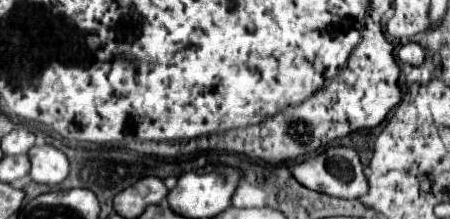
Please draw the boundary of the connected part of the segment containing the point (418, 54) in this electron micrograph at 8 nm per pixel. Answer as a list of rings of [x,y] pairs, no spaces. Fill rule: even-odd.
[[[406,42],[398,48],[400,62],[410,66],[420,66],[424,62],[424,56],[426,56],[426,50],[418,42]]]

